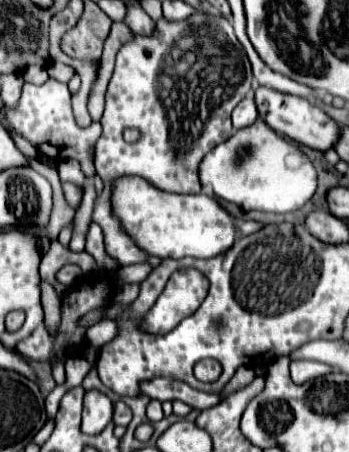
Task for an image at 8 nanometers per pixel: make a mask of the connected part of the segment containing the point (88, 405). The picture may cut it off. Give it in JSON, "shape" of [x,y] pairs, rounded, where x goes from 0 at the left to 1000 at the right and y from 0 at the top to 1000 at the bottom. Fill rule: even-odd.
{"shape":[[[244,863],[238,876],[238,938],[244,960],[284,960],[324,920],[324,894],[307,872],[284,863]]]}

